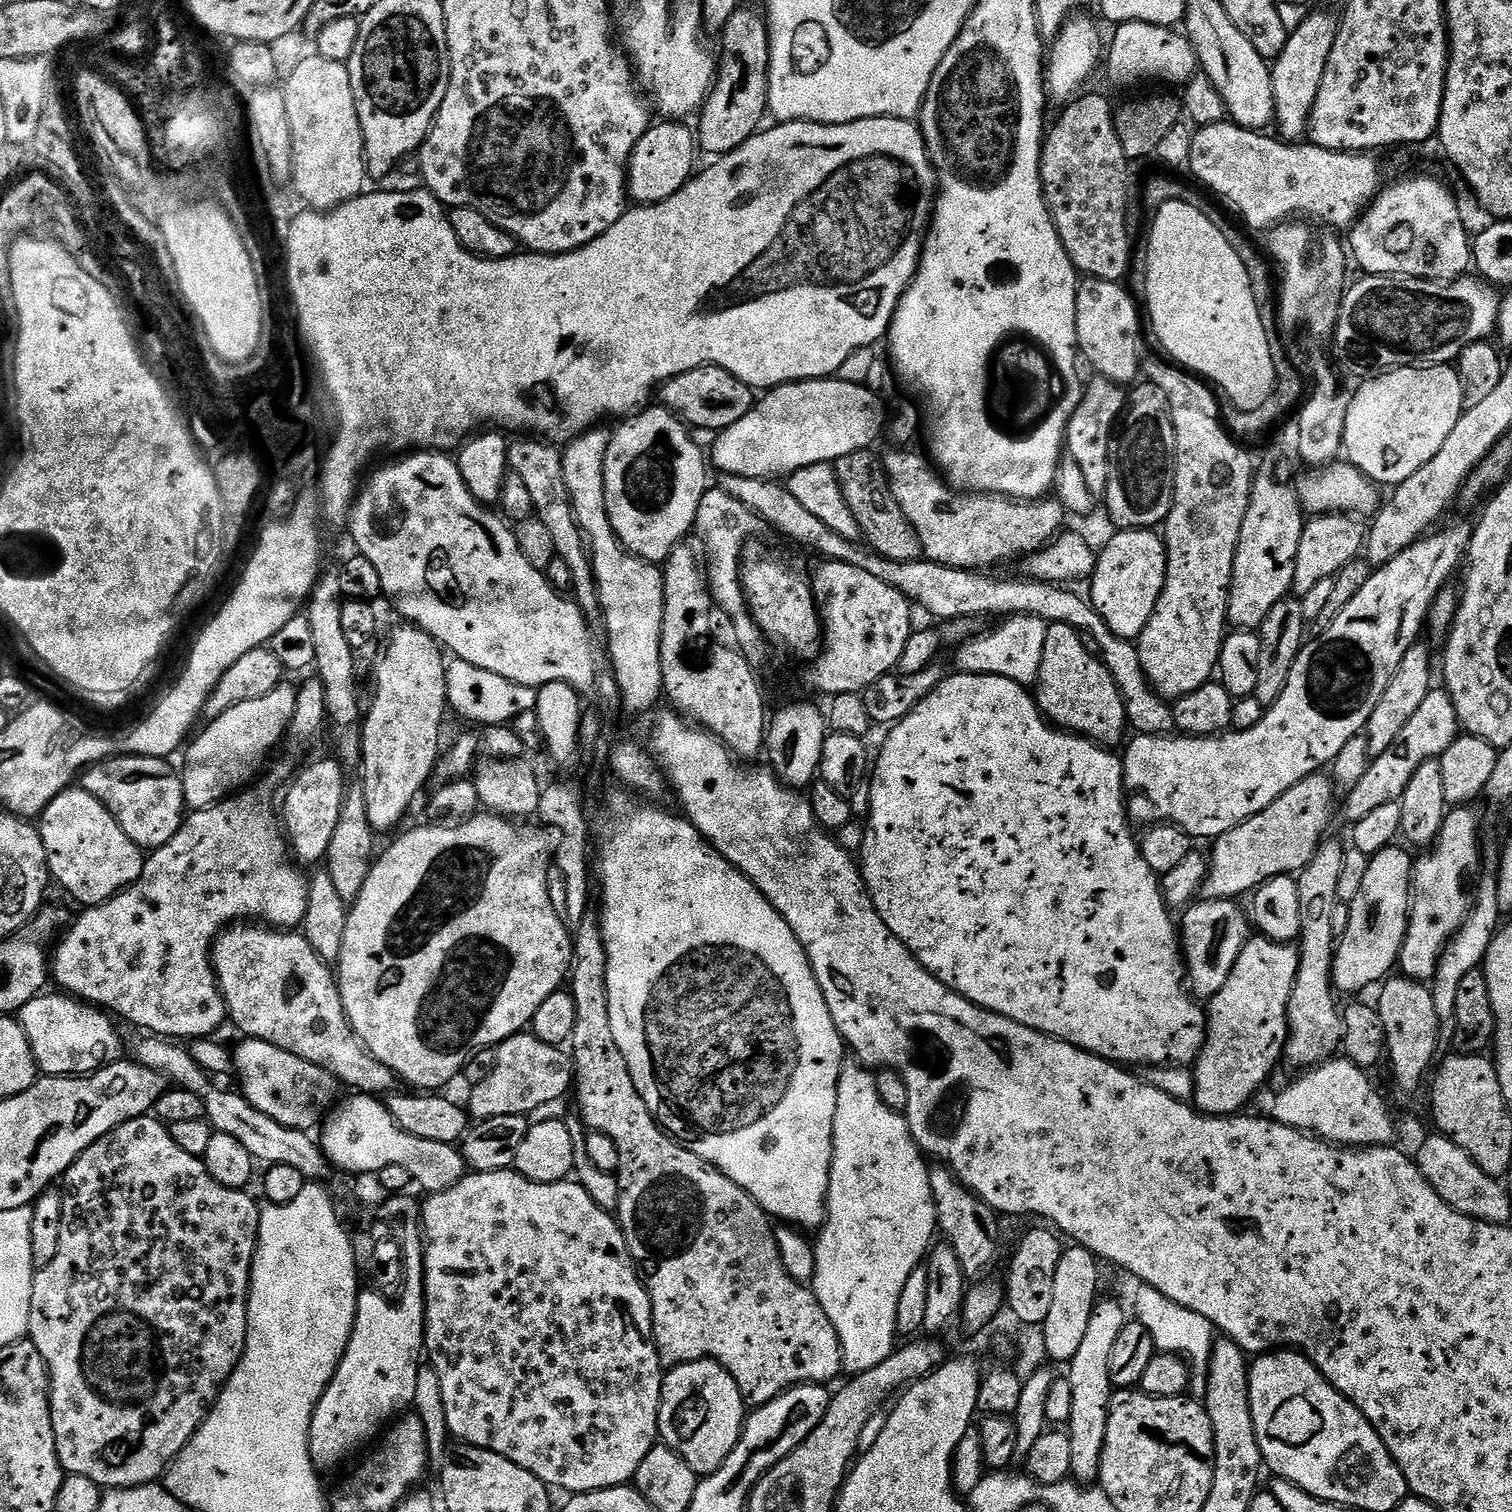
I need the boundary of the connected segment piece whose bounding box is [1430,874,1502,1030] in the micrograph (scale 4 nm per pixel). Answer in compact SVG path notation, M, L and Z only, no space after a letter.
M1495 875L1483 876L1479 877L1478 883L1475 885L1472 909L1468 911L1464 923L1460 925L1460 929L1453 934L1452 939L1441 952L1436 973L1432 975L1430 981L1434 1006L1440 1019L1440 1027L1444 1030L1451 1029L1455 1025L1454 1001L1458 998L1458 986L1462 982L1462 978L1464 975L1470 974L1470 970L1483 965L1484 955L1488 952L1492 939L1496 937L1502 924L1502 913L1498 910L1498 882Z

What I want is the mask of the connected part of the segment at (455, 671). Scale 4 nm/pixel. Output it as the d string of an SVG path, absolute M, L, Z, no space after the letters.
M449 659L446 664L446 698L447 707L452 708L472 726L508 726L527 712L535 713L537 689L522 686L518 682L510 682L510 678L502 678L502 674L490 674L490 670L482 670L470 666L470 662Z

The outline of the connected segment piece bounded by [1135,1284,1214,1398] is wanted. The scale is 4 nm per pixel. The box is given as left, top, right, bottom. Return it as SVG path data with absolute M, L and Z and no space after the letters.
M1140 1284L1137 1289L1135 1319L1142 1326L1146 1326L1152 1341L1156 1343L1161 1353L1181 1356L1188 1361L1191 1395L1202 1398L1208 1389L1208 1363L1212 1357L1214 1343L1212 1323L1194 1310L1186 1310L1186 1306L1178 1306L1178 1302L1170 1302L1166 1294L1154 1290L1149 1284Z

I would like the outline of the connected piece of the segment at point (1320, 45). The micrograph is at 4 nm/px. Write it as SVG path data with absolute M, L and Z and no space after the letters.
M1316 12L1306 17L1296 29L1293 27L1289 31L1282 54L1271 65L1276 111L1274 128L1285 141L1299 141L1307 133L1314 98L1318 98L1318 86L1322 74L1326 74L1326 62L1330 62L1330 50L1334 50L1334 38L1340 29L1337 17L1335 20L1328 12Z

